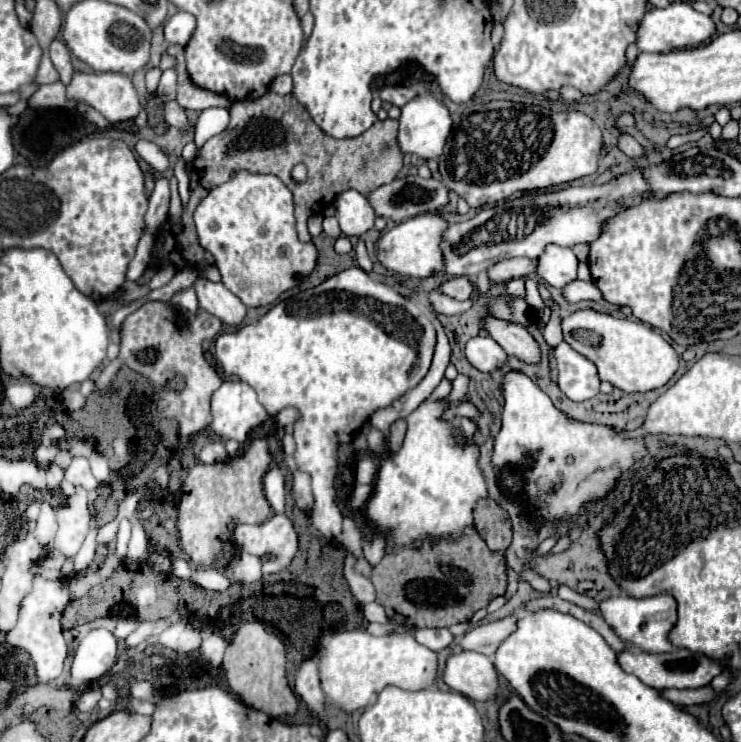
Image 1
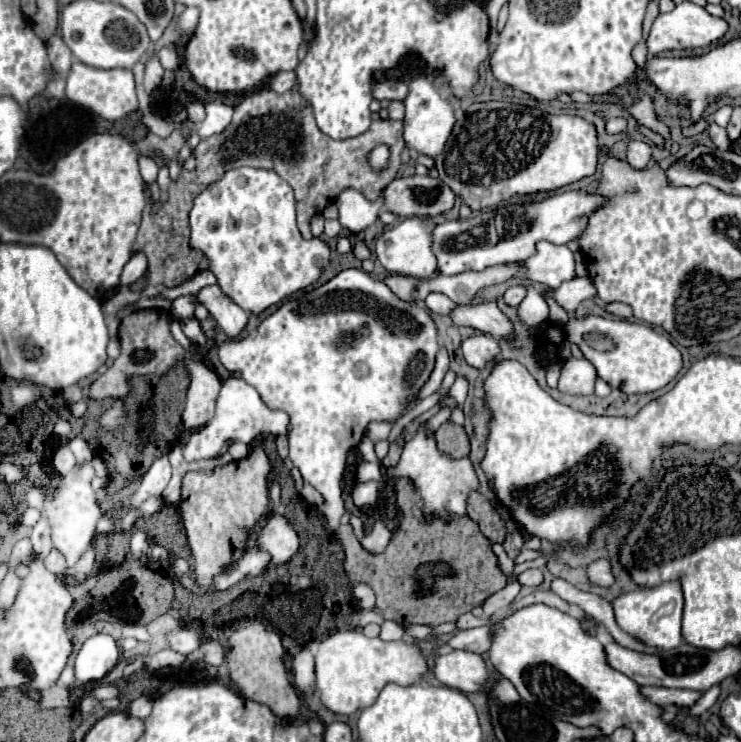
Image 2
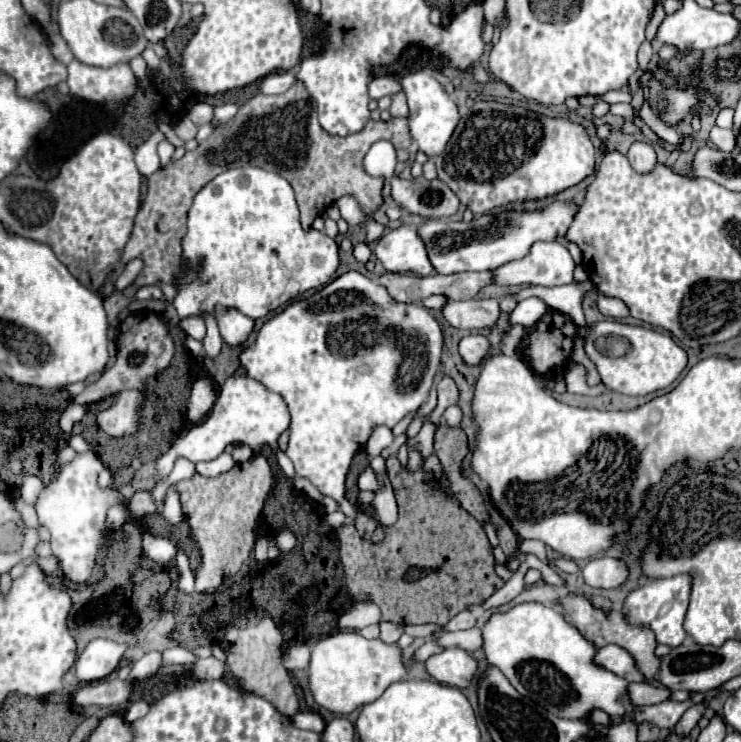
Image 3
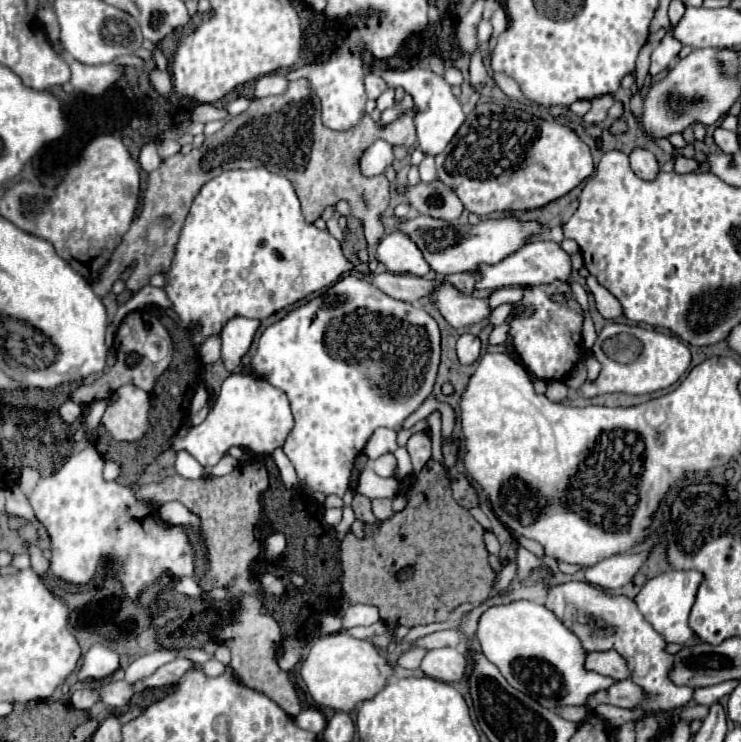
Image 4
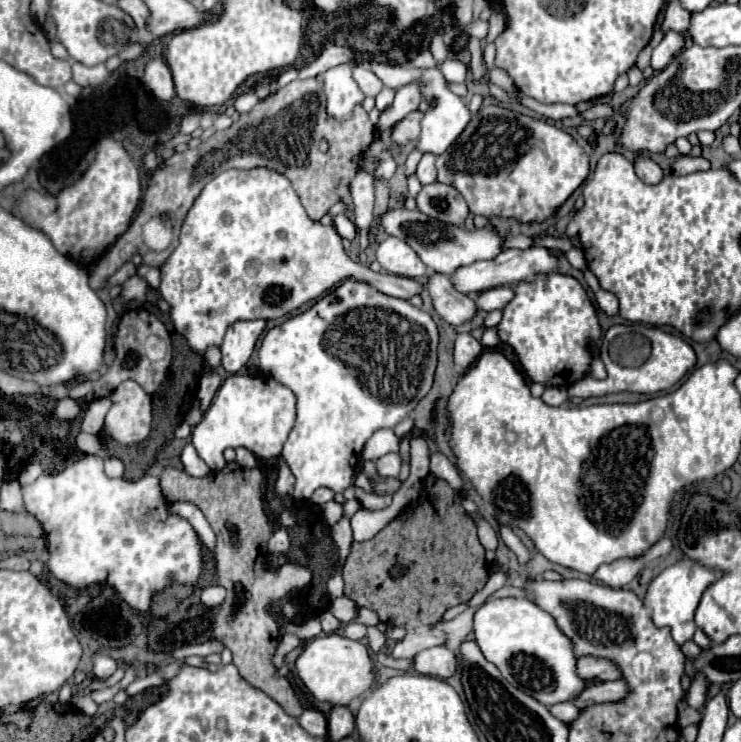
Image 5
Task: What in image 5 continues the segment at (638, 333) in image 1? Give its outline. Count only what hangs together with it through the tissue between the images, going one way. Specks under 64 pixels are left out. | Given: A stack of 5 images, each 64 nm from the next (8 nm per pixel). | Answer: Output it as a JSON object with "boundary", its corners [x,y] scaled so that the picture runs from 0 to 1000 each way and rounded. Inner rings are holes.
{"boundary":[[[826,439],[815,456],[812,456],[812,464],[810,464],[810,482],[812,488],[818,491],[818,499],[821,499],[821,509],[815,512],[815,518],[791,518],[791,512],[783,512],[777,518],[769,520],[767,531],[769,534],[783,534],[783,536],[796,536],[796,534],[815,534],[815,531],[826,531],[826,528],[839,528],[839,526],[848,526],[848,528],[864,528],[864,531],[883,531],[883,528],[891,528],[891,526],[901,526],[907,523],[915,512],[920,512],[939,491],[939,474],[934,472],[934,466],[918,456],[918,453],[910,453],[904,447],[896,447],[891,442],[883,442],[883,439],[872,439],[872,450],[880,461],[880,477],[877,482],[861,493],[861,496],[842,496],[837,491],[829,491],[821,480],[821,461],[829,458],[834,450],[839,447],[850,447],[850,445],[864,445],[864,439]]]}

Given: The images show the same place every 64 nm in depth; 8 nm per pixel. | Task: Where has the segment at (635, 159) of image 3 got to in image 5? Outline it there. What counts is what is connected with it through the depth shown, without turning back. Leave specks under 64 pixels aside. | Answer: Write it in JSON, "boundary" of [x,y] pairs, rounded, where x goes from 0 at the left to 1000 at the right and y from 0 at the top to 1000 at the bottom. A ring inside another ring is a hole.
{"boundary":[[[864,210],[864,213],[856,218],[856,229],[858,229],[861,240],[864,240],[866,245],[872,245],[872,248],[888,248],[888,245],[893,245],[893,240],[896,240],[893,226],[891,226],[885,218],[880,218],[874,210]]]}

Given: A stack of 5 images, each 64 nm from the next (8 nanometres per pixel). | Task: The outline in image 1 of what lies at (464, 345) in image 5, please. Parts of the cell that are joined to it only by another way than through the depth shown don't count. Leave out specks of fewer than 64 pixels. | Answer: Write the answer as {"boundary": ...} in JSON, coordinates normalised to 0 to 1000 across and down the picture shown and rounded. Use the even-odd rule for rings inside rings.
{"boundary":[[[659,450],[634,456],[629,461],[626,477],[629,477],[632,488],[640,496],[645,496],[648,501],[664,501],[664,499],[680,493],[680,488],[683,488],[683,474]]]}

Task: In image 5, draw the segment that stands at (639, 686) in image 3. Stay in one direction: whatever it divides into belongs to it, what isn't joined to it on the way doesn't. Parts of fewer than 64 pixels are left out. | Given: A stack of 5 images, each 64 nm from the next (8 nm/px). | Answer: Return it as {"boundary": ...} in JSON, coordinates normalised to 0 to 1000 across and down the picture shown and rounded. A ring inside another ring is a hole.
{"boundary":[[[829,916],[829,919],[807,919],[802,925],[794,925],[780,935],[780,941],[772,943],[777,954],[791,954],[807,946],[826,946],[826,943],[839,943],[845,938],[848,927],[842,916]]]}

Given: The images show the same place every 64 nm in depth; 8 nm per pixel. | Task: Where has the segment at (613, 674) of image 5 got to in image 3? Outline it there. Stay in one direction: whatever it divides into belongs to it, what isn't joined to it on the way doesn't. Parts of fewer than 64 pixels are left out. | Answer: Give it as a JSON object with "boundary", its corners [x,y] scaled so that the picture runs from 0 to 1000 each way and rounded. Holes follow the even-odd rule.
{"boundary":[[[829,868],[810,873],[802,884],[802,895],[812,898],[815,903],[821,903],[826,908],[834,908],[837,914],[845,914],[848,919],[866,919],[866,914],[869,914],[861,906],[853,884],[842,873],[829,871]]]}

